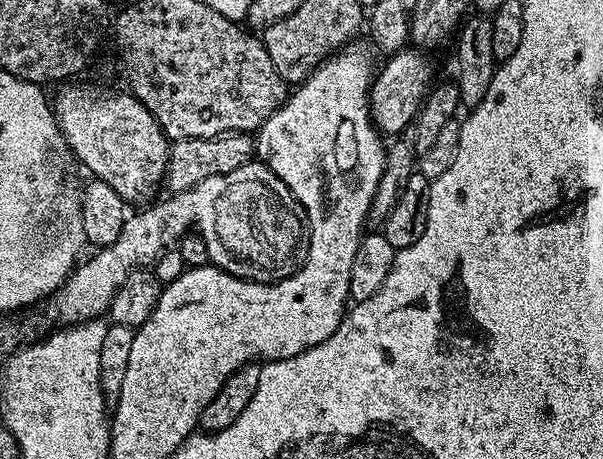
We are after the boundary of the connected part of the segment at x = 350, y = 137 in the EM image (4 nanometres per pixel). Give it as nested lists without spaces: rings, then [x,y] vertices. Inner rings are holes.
[[[332,57],[321,63],[259,127],[255,136],[255,154],[261,155],[259,158],[279,177],[293,200],[306,212],[312,235],[324,235],[339,229],[350,237],[361,237],[360,226],[368,219],[368,210],[384,172],[386,147],[380,144],[381,136],[370,118],[370,71],[368,75],[367,65],[339,63],[338,60]]]

